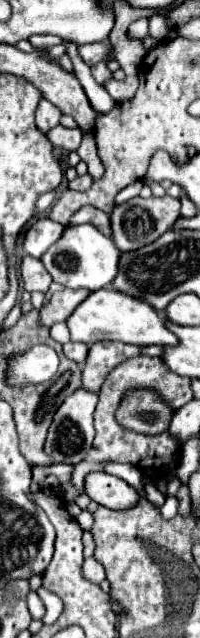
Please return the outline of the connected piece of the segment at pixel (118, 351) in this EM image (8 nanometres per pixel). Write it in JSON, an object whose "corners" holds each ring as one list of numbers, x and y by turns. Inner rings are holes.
{"corners":[[95,343,89,349,85,367,83,367,83,387,95,395,99,395,99,387,107,379,107,375,125,359,141,355,139,347,131,347,127,343]]}

